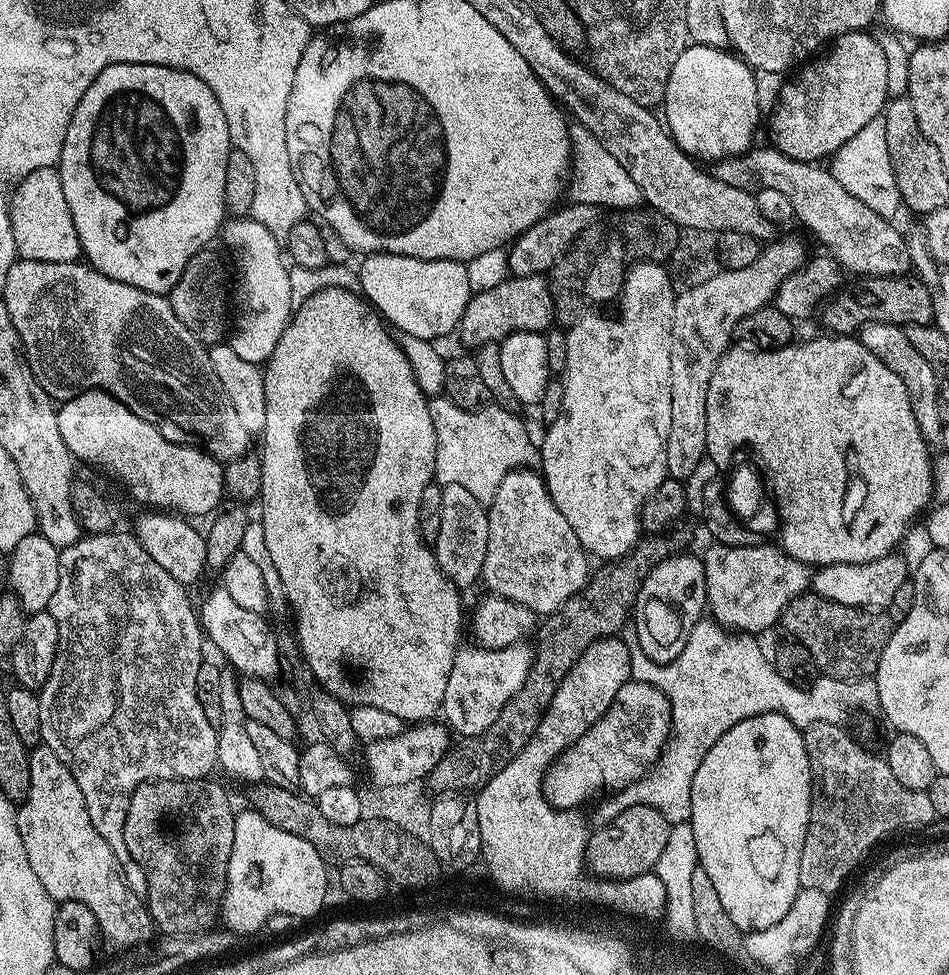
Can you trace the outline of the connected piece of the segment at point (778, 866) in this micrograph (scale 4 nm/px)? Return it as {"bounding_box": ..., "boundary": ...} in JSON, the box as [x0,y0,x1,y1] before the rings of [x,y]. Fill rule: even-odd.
{"bounding_box":[690,712,812,934],"boundary":[[[780,712],[758,714],[754,718],[746,718],[738,722],[738,726],[730,726],[730,730],[726,730],[726,734],[722,734],[722,738],[718,738],[718,742],[710,746],[706,758],[702,758],[702,766],[698,766],[698,774],[694,774],[694,786],[690,790],[690,806],[692,807],[690,823],[694,830],[696,859],[699,867],[704,868],[706,874],[710,874],[726,914],[730,914],[731,921],[744,934],[766,930],[766,926],[774,926],[774,922],[779,922],[786,914],[786,910],[794,906],[794,898],[801,890],[798,866],[802,858],[802,842],[806,838],[808,819],[812,809],[812,771],[808,769],[808,755],[801,728],[794,726],[794,722],[786,720]]]}

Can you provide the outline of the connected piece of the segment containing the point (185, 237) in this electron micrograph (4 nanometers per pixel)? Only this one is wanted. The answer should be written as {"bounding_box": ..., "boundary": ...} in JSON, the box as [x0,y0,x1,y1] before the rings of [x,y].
{"bounding_box":[58,64,233,294],"boundary":[[[115,64],[106,66],[98,78],[82,94],[82,102],[78,102],[78,110],[74,110],[74,118],[70,118],[70,126],[66,130],[66,142],[62,142],[62,154],[58,171],[62,182],[62,194],[66,194],[66,206],[70,206],[70,218],[74,218],[74,230],[78,230],[80,250],[83,259],[96,268],[106,278],[114,278],[126,282],[130,286],[138,286],[138,290],[167,294],[182,278],[182,270],[186,270],[186,262],[194,258],[194,254],[205,251],[212,239],[217,239],[226,220],[224,195],[226,194],[226,158],[233,149],[232,139],[226,126],[226,114],[222,114],[222,104],[194,74],[183,72],[177,68],[154,66],[153,64]]]}

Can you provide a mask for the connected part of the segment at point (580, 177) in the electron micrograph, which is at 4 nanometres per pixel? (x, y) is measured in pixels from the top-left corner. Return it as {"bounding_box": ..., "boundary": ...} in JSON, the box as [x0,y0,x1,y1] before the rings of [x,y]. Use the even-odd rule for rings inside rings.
{"bounding_box":[568,126,643,210],"boundary":[[[579,126],[571,129],[572,162],[570,172],[572,181],[568,186],[568,196],[573,203],[586,204],[595,208],[609,208],[612,210],[627,210],[639,207],[643,203],[643,196],[638,184],[630,178],[624,164],[618,162],[604,143],[593,132]]]}

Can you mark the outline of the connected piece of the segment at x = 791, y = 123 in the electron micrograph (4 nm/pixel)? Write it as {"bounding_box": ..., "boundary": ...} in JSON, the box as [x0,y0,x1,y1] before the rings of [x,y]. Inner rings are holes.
{"bounding_box":[770,30,890,162],"boundary":[[[861,30],[847,32],[836,37],[831,41],[827,51],[809,59],[795,73],[797,76],[793,80],[785,79],[781,83],[780,97],[770,113],[770,119],[772,119],[771,147],[792,159],[820,162],[824,160],[823,156],[831,157],[842,146],[846,146],[846,142],[850,142],[850,138],[854,138],[854,134],[858,134],[858,130],[862,130],[866,122],[870,122],[883,113],[884,106],[890,99],[886,54],[883,43],[879,39],[876,41],[870,33],[871,31]]]}

